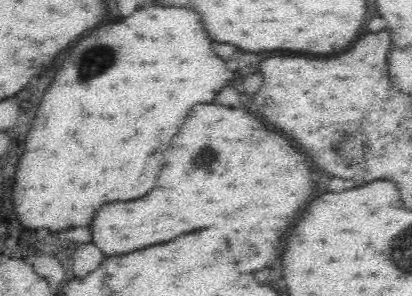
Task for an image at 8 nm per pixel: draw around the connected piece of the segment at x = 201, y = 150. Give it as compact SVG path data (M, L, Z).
M217 103L195 105L191 107L191 113L187 115L183 127L173 137L169 149L163 155L165 163L159 171L153 191L149 191L141 199L103 205L99 211L95 211L95 221L91 223L93 243L105 255L121 255L155 243L171 241L175 237L181 237L183 233L203 233L203 229L215 229L215 233L219 233L219 237L227 241L227 253L231 253L231 261L235 261L235 269L239 269L239 273L255 277L255 271L267 267L273 271L278 242L280 241L281 251L285 251L287 245L286 238L280 238L291 223L290 219L295 219L301 207L305 207L311 191L319 191L321 195L319 187L324 191L328 189L327 184L319 184L319 178L314 181L309 177L311 173L317 172L316 175L319 175L319 165L312 158L311 155L303 156L295 151L283 135L277 135L275 129L267 129L257 117L243 109L229 109Z

